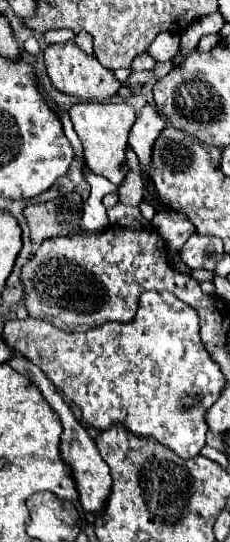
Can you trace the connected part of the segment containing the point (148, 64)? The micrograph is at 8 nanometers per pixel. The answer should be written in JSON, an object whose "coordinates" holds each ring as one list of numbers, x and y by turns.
{"coordinates":[[139,55,133,63,131,63,131,69,133,71,149,71,149,69,153,69,155,67,155,59,151,57,151,55]]}

